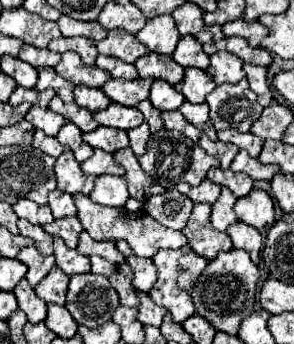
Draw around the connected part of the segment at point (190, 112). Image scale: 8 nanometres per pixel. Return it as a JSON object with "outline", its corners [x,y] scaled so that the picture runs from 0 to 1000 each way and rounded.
{"outline":[[[629,294],[609,323],[629,334],[629,346],[643,358],[656,358],[670,375],[684,375],[690,387],[704,387],[718,404],[738,404],[738,381],[731,369],[718,363],[718,346],[711,346],[711,305],[704,299],[684,299],[684,305],[656,305],[643,294]]]}

